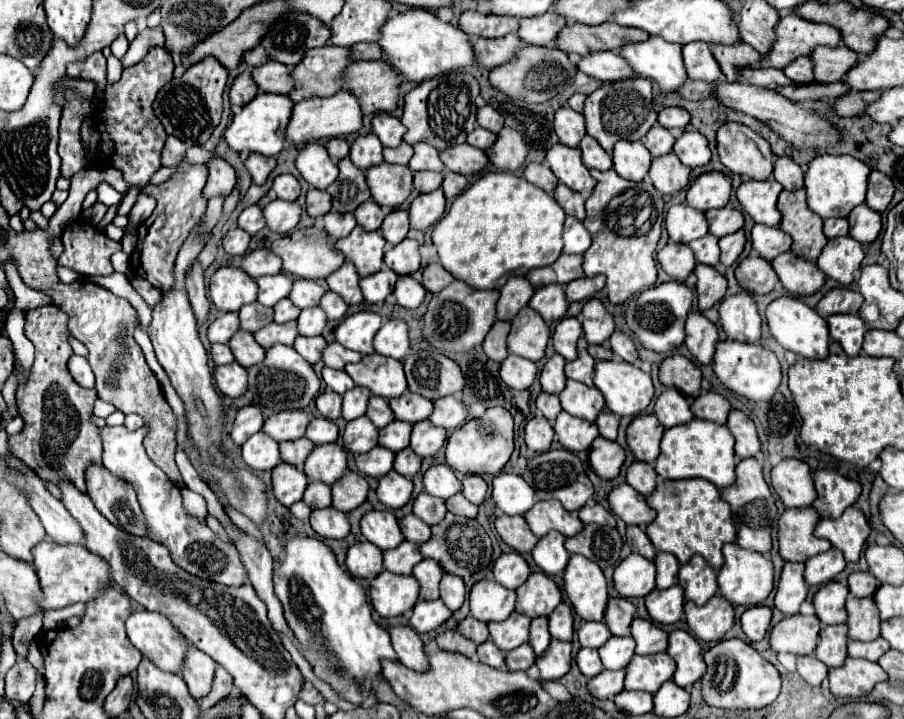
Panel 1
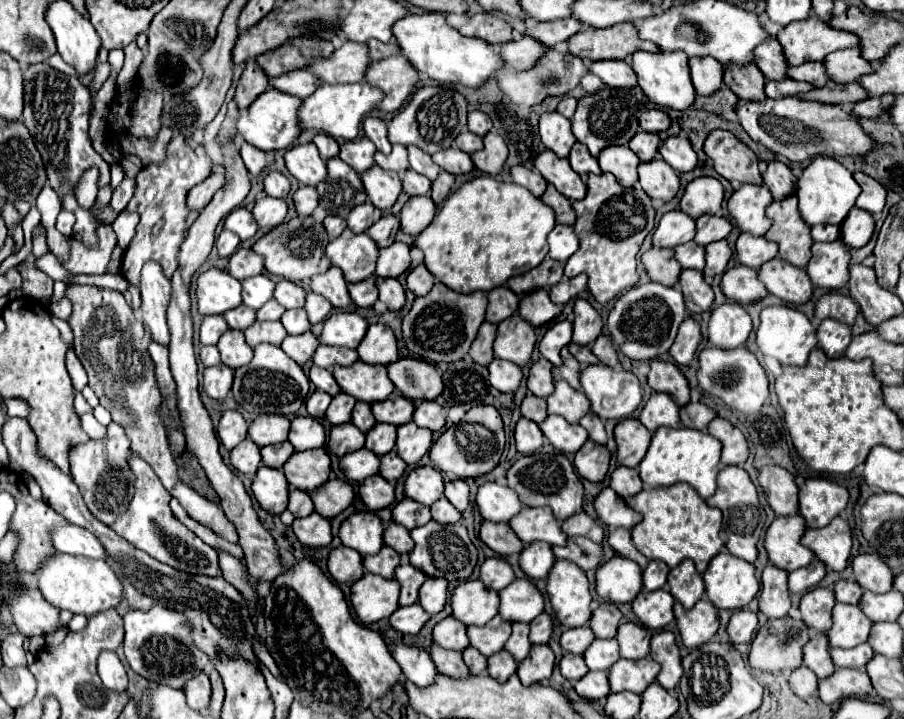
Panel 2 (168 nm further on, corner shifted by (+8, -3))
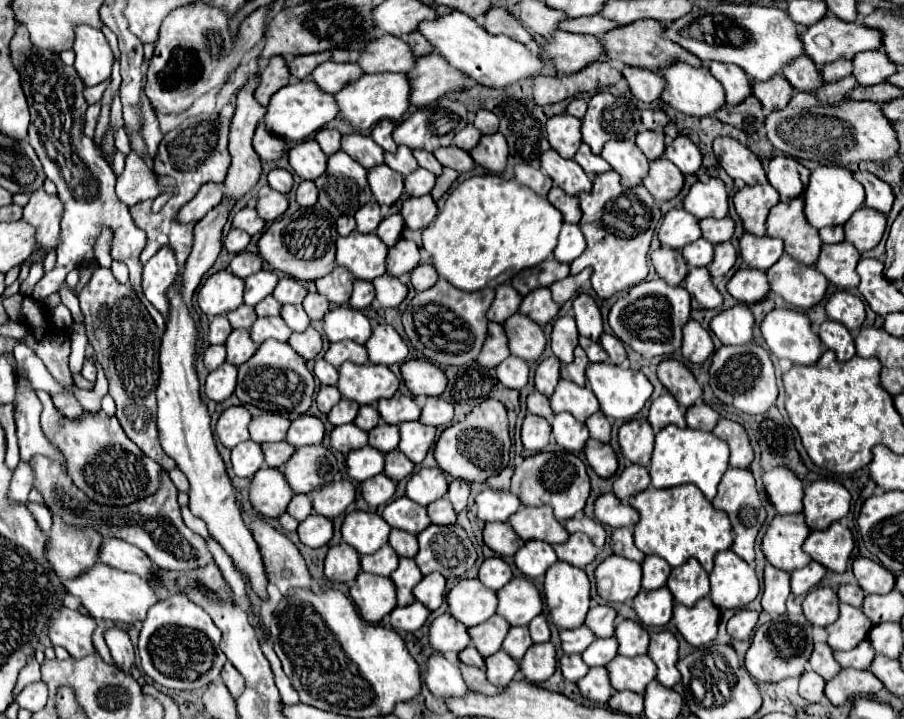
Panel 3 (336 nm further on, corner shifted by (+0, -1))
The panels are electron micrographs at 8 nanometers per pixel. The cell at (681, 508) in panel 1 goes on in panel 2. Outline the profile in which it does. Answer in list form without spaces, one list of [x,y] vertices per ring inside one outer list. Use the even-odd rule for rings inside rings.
[[[685,482],[667,488],[645,488],[631,496],[627,504],[643,514],[643,520],[631,530],[631,534],[637,550],[649,560],[663,560],[669,568],[675,568],[683,558],[691,558],[697,572],[703,574],[709,560],[725,546],[721,538],[721,510],[707,506]]]

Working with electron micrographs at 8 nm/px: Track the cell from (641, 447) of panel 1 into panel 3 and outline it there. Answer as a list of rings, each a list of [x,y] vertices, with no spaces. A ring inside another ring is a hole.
[[[631,420],[619,428],[621,454],[633,464],[649,466],[653,444],[655,444],[653,440],[655,440],[655,434],[649,422]]]

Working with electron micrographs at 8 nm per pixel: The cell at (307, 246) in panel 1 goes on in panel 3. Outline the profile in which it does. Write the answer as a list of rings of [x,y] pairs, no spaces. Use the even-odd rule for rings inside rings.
[[[315,204],[311,208],[299,208],[293,214],[283,214],[281,218],[277,218],[263,232],[257,248],[259,256],[273,270],[285,272],[299,282],[313,282],[335,268],[335,240],[335,218],[327,210],[321,210],[319,204]]]

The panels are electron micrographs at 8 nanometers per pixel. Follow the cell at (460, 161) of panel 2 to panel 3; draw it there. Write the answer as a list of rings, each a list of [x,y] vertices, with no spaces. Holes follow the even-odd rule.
[[[447,146],[447,148],[439,148],[433,152],[433,156],[441,162],[441,166],[445,168],[453,168],[457,172],[467,172],[475,166],[473,158],[469,152],[457,148],[457,146]]]

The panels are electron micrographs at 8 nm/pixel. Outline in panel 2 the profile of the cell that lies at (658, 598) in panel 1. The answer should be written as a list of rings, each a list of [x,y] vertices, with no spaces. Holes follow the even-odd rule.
[[[665,588],[655,592],[641,590],[639,596],[633,600],[633,612],[645,628],[661,630],[673,620],[673,604],[675,598]]]

